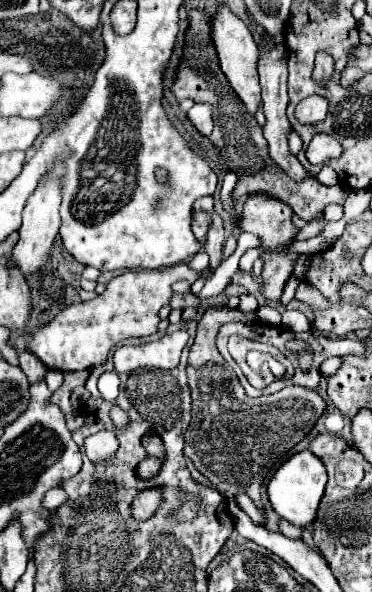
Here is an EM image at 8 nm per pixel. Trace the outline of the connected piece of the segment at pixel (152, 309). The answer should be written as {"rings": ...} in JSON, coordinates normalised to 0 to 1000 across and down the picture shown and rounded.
{"rings":[[[484,444],[484,448],[468,448],[462,454],[441,454],[441,458],[425,456],[360,456],[339,458],[317,468],[306,468],[290,481],[285,481],[285,492],[274,495],[274,502],[263,498],[258,505],[237,508],[237,512],[204,512],[204,515],[188,515],[177,519],[167,529],[156,529],[140,542],[129,542],[124,549],[102,552],[91,563],[86,563],[86,573],[75,576],[75,590],[102,603],[113,606],[113,613],[129,620],[129,623],[156,623],[156,627],[226,627],[226,623],[242,623],[242,620],[269,620],[285,613],[290,606],[290,596],[306,583],[317,583],[323,576],[333,573],[355,573],[355,569],[398,569],[398,566],[414,566],[425,559],[425,547],[430,546],[427,525],[435,517],[454,514],[465,493],[462,478],[473,475],[511,475],[522,478],[527,471],[538,471],[543,465],[522,454],[511,454],[505,444]]]}

